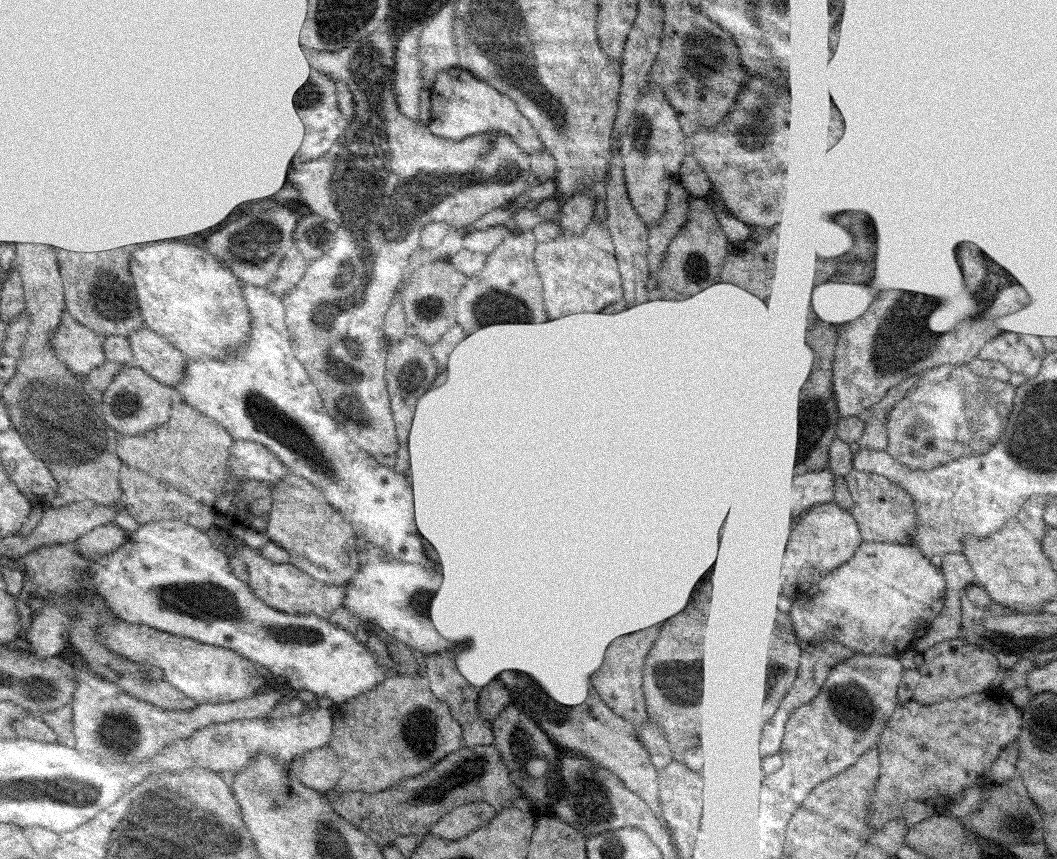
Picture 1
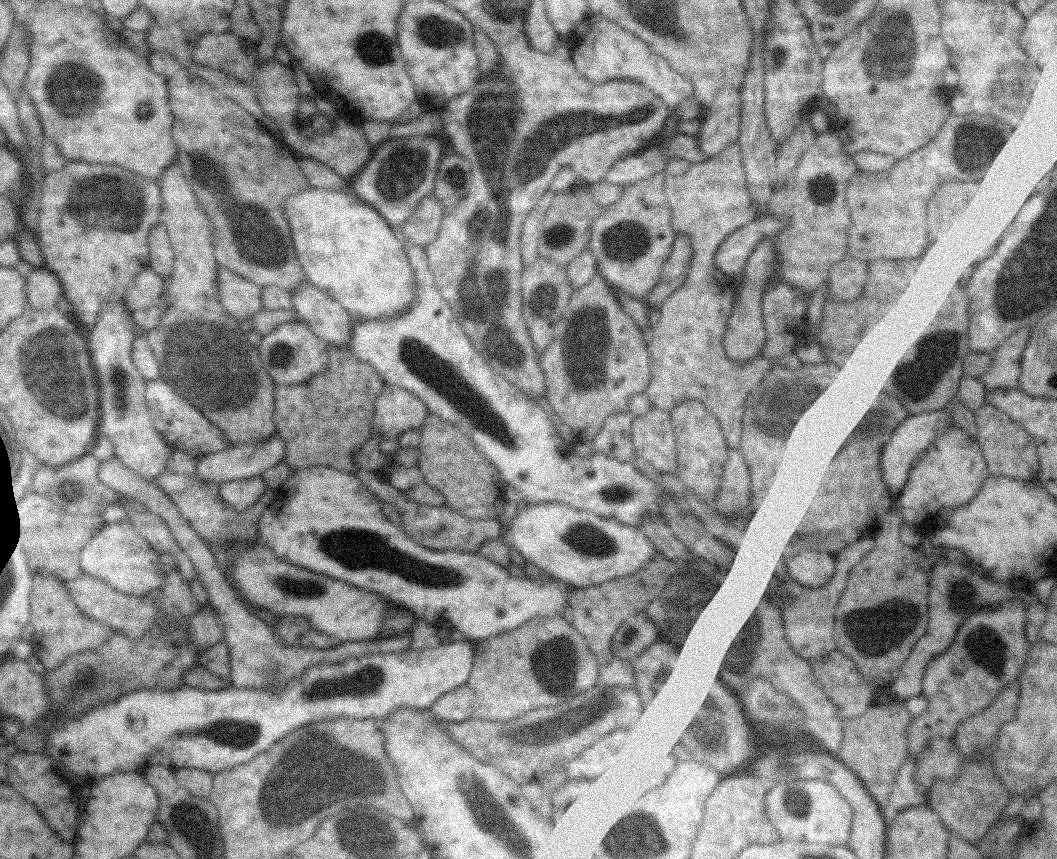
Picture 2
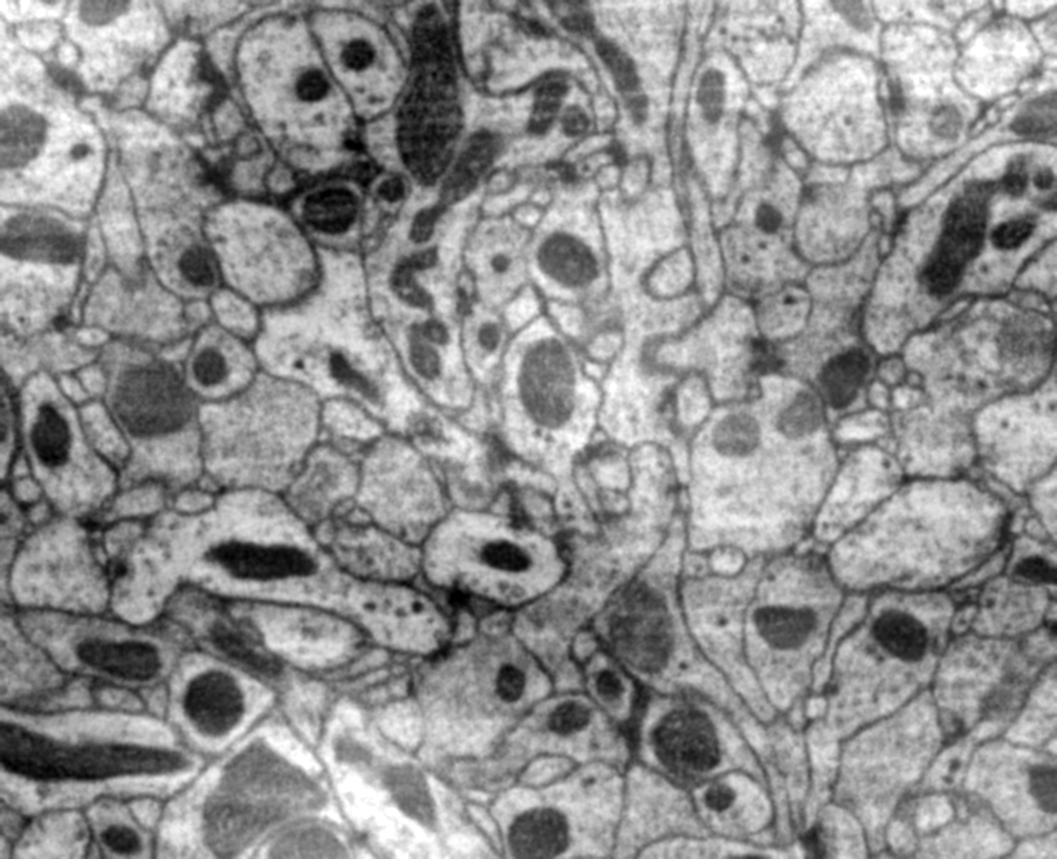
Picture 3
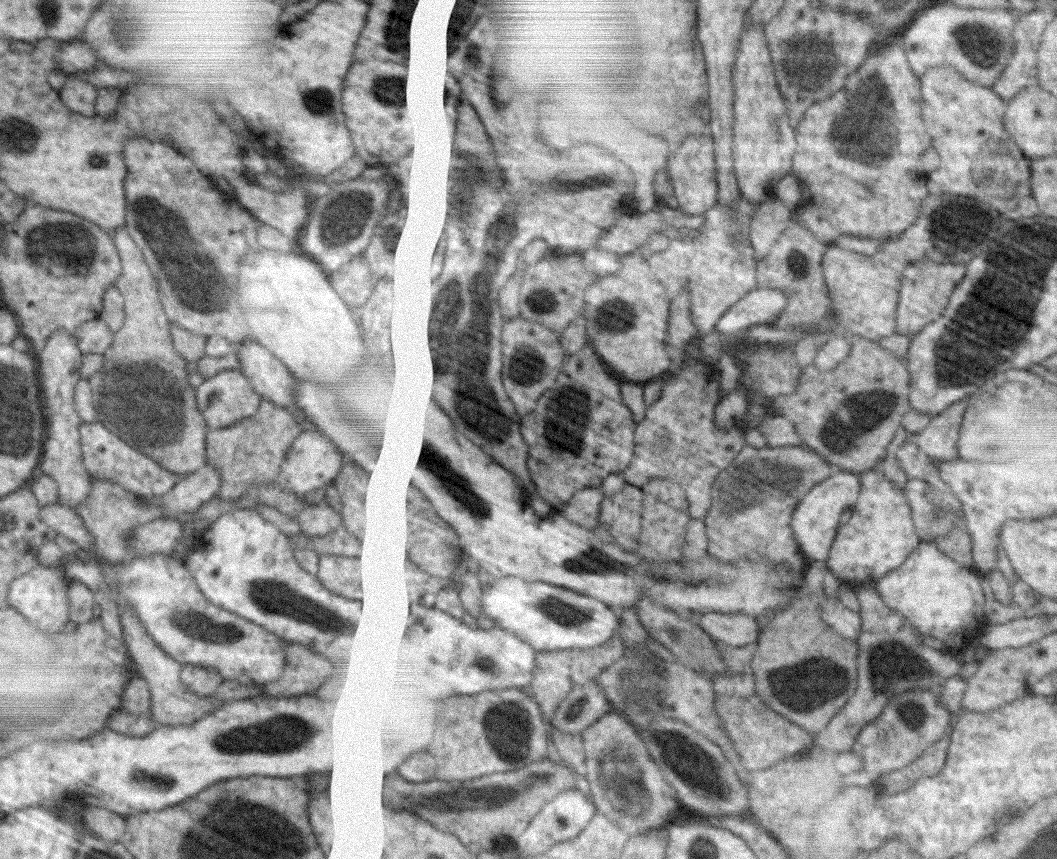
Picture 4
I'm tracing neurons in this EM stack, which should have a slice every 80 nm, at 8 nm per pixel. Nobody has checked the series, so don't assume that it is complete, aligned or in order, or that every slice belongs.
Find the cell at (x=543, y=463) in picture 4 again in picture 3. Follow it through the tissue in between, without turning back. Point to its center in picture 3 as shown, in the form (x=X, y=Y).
(x=551, y=408)

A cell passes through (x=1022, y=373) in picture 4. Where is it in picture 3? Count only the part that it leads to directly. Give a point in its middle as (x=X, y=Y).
(x=994, y=348)

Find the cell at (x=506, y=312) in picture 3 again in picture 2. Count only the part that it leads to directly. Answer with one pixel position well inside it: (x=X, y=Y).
(x=582, y=270)

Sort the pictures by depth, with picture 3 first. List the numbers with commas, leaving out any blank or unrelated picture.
3, 1, 2, 4

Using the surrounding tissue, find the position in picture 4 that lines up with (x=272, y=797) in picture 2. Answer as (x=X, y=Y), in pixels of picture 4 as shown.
(x=188, y=849)

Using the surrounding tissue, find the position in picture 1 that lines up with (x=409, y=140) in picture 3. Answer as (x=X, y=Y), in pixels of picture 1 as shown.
(x=343, y=183)

